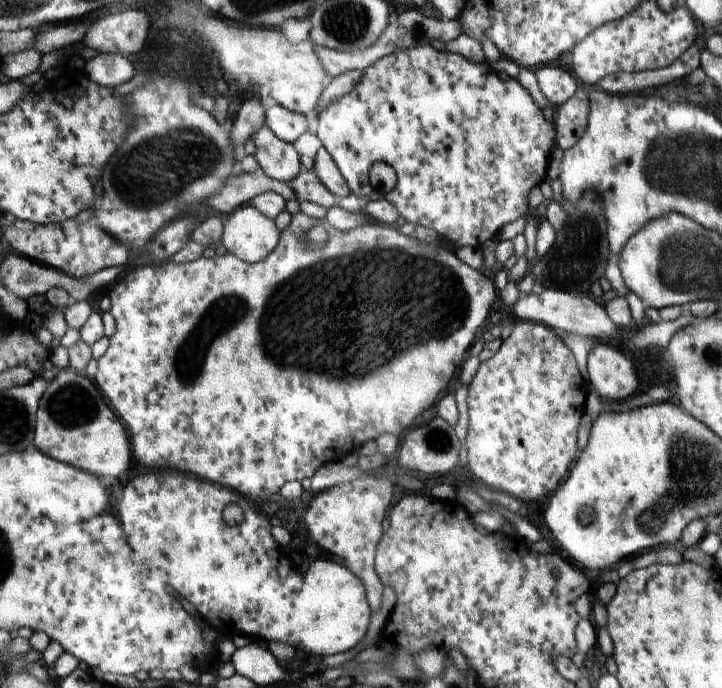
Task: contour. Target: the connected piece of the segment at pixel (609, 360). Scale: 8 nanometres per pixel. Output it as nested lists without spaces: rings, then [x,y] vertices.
[[[601,342],[588,354],[587,371],[592,390],[606,403],[626,400],[638,386],[634,366],[628,356]]]

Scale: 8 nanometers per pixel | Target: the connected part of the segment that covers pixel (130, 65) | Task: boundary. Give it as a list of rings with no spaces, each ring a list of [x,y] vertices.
[[[101,53],[85,63],[86,76],[106,88],[126,84],[136,72],[136,66],[129,56],[118,53]]]

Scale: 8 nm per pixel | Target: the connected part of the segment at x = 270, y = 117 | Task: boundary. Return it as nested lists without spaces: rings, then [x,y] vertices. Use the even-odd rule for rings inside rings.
[[[277,104],[269,106],[264,113],[265,124],[272,132],[287,143],[294,143],[306,131],[311,131],[307,116],[295,113]]]

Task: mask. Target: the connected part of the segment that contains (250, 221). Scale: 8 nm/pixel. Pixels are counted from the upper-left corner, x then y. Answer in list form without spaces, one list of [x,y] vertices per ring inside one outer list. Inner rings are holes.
[[[244,204],[240,205],[238,210],[234,210],[232,216],[224,222],[221,241],[228,253],[237,255],[244,262],[257,263],[264,261],[277,248],[280,238],[281,230],[273,219]]]

